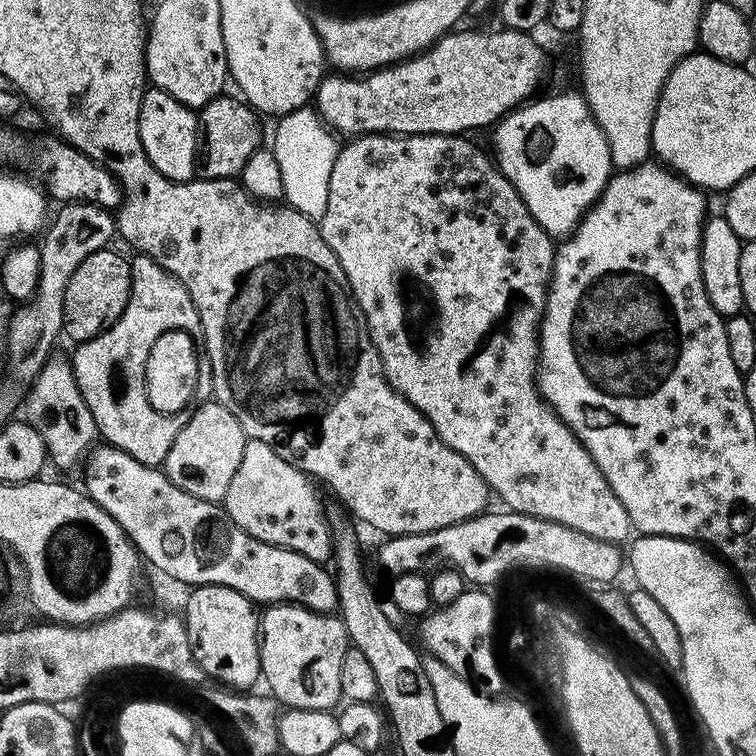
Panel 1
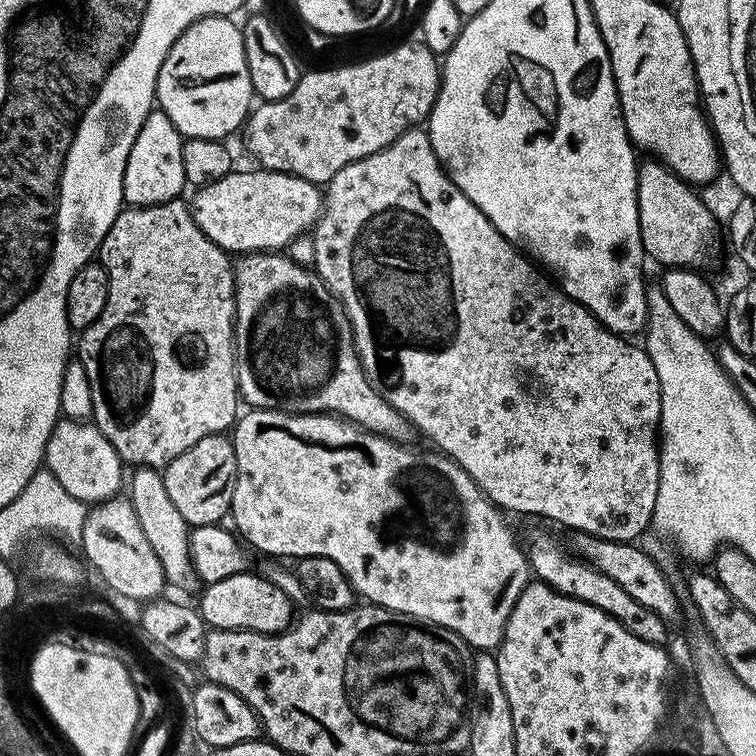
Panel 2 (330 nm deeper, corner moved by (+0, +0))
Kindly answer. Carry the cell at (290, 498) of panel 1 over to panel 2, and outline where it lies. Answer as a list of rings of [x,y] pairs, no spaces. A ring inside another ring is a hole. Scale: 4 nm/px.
[[[252,408],[237,419],[230,432],[234,446],[236,477],[234,478],[234,498],[230,520],[233,520],[235,531],[249,549],[257,548],[268,556],[321,556],[330,558],[338,564],[338,570],[346,577],[355,595],[375,604],[377,608],[389,608],[412,616],[416,620],[425,620],[443,628],[454,630],[473,650],[495,650],[502,642],[510,610],[518,602],[518,594],[530,582],[528,558],[523,547],[516,545],[512,532],[508,529],[505,513],[497,508],[485,496],[484,491],[476,485],[449,456],[439,450],[427,452],[424,448],[411,448],[408,442],[387,440],[377,432],[368,432],[342,416],[326,412],[279,412],[269,408]]]

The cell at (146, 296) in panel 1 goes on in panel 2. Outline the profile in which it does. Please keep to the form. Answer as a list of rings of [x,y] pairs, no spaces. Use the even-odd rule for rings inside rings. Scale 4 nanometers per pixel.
[[[183,199],[162,202],[154,206],[121,207],[118,218],[114,218],[114,226],[106,234],[100,244],[99,263],[103,264],[110,278],[110,298],[106,298],[106,310],[89,328],[83,329],[78,336],[78,359],[86,370],[86,378],[90,378],[90,394],[94,394],[94,410],[92,420],[96,429],[105,436],[120,455],[121,461],[128,466],[143,466],[162,470],[178,454],[186,454],[194,442],[202,442],[207,436],[218,436],[227,433],[238,419],[236,407],[241,407],[240,393],[236,387],[236,274],[229,253],[220,248],[198,226],[192,217],[192,209]]]

